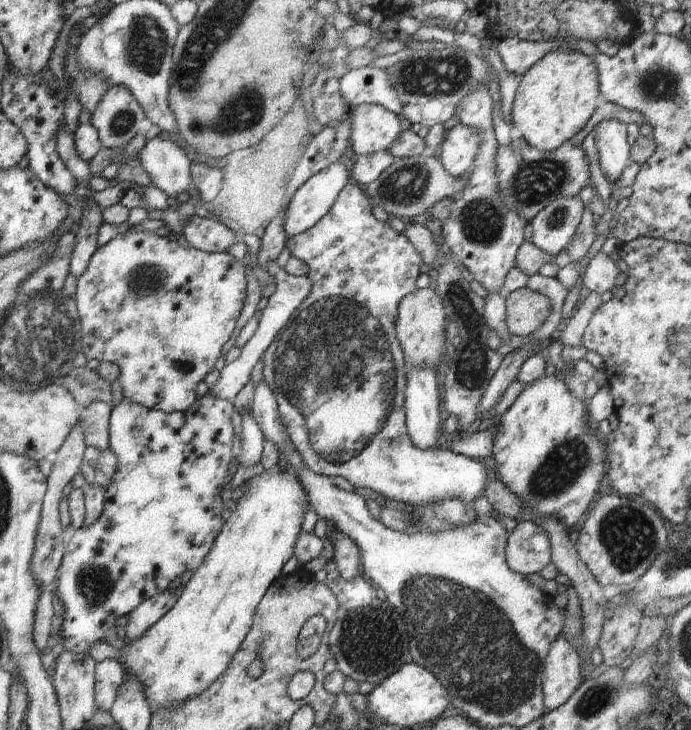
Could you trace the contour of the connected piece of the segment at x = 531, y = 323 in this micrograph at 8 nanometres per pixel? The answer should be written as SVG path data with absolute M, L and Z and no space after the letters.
M526 287L511 292L505 301L510 336L534 334L551 314L550 300Z

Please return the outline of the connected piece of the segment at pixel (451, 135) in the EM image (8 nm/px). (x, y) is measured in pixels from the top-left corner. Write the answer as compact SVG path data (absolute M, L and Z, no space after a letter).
M457 119L448 125L446 132L436 155L448 174L462 176L472 168L482 140L474 128Z

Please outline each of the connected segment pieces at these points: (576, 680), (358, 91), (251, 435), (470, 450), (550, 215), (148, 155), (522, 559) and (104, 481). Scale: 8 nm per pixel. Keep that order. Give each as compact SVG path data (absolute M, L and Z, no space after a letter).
M561 635L550 644L542 670L543 701L548 710L562 706L580 686L581 657Z
M370 66L349 70L339 79L339 88L349 107L376 104L395 115L402 112L402 102L390 84L386 69Z
M244 412L242 414L242 422L240 422L240 428L242 428L242 439L237 440L237 446L235 448L235 454L238 462L246 468L254 468L256 464L260 464L260 458L262 458L262 448L264 448L264 433L251 412Z
M460 431L457 437L451 440L450 449L454 454L461 454L476 460L492 457L495 435L487 431Z
M560 196L543 208L530 221L533 234L531 242L550 254L557 256L570 245L576 232L584 205L579 196Z
M154 137L139 152L138 164L142 165L152 183L165 192L174 202L192 184L190 164L192 159L170 139Z
M519 521L514 532L508 535L505 556L514 572L535 574L537 578L552 560L549 536L532 521Z
M88 446L80 472L87 484L96 484L96 486L106 489L112 480L112 474L116 472L116 466L118 466L118 458L110 449L103 451Z

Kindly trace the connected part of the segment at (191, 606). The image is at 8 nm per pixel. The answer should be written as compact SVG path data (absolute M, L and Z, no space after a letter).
M278 466L266 470L260 476L244 482L246 492L236 503L236 510L231 512L228 521L222 525L220 534L214 540L210 554L204 562L193 571L193 576L182 587L176 604L140 638L132 640L121 649L112 647L104 640L96 642L90 648L89 655L96 661L116 660L126 676L138 678L144 686L144 694L150 706L150 712L159 708L170 708L174 702L186 702L192 696L198 696L210 686L216 678L224 674L232 662L238 647L248 634L254 620L256 607L260 604L266 590L281 575L282 567L293 556L298 534L302 530L306 506L306 490L296 478L293 469L280 470Z

